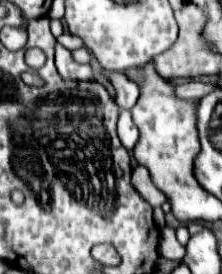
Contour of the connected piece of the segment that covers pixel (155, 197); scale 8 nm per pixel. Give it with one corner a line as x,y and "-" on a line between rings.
137,166
133,170
133,176
131,176
131,184
137,188
137,192
155,208
155,206
161,206
163,202
167,202
167,196
153,184
149,172
143,168
143,166

